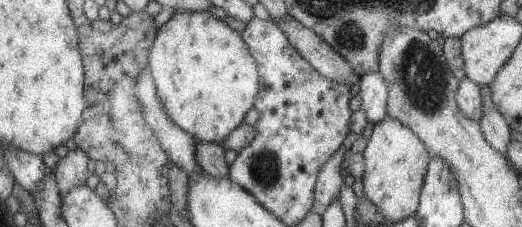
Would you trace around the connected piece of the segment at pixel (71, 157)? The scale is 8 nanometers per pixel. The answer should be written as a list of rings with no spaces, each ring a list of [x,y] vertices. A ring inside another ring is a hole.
[[[80,148],[68,150],[55,165],[53,175],[60,195],[77,185],[82,185],[89,176],[89,157]]]

